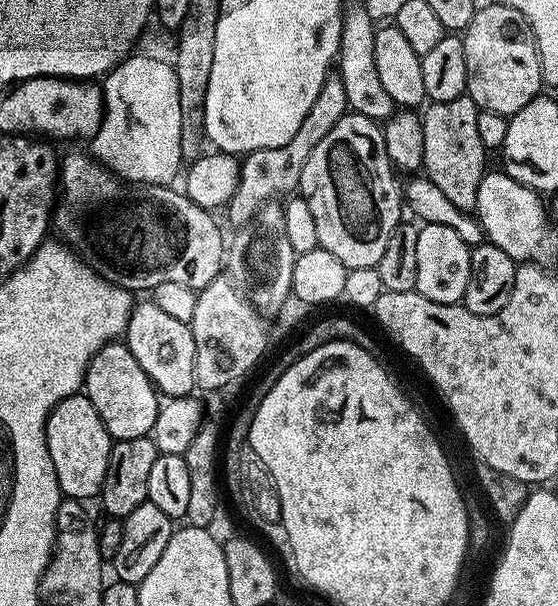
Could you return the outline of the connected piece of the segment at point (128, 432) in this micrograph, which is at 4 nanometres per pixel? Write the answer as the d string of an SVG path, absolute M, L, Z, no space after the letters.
M123 341L110 342L96 353L88 365L82 390L90 404L94 404L98 416L102 416L102 424L106 424L106 432L113 440L134 440L151 435L162 402L156 387Z

